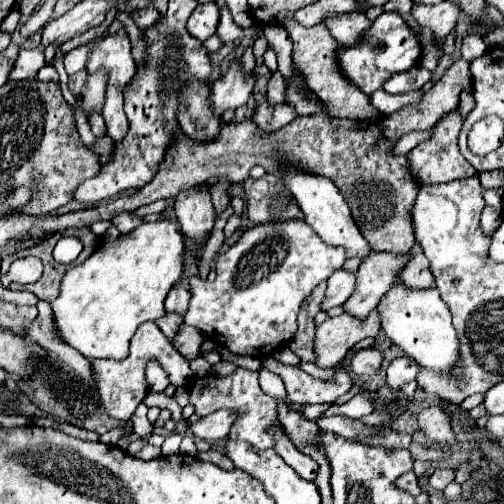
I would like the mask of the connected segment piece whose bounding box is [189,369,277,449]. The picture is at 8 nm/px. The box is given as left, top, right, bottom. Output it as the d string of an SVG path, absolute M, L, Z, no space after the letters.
M235 369L235 373L227 377L195 377L189 383L189 393L191 393L191 405L195 405L195 413L199 417L213 413L215 409L235 409L239 413L233 429L231 429L231 439L243 439L251 443L255 449L267 449L273 445L273 437L267 435L267 427L277 421L277 401L269 395L265 395L259 387L259 373L257 371L247 371L247 369Z

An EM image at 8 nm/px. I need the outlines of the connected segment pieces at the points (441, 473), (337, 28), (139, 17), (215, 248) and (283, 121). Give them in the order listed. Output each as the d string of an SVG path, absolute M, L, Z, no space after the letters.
M437 469L431 479L429 479L429 485L443 491L451 481L455 479L455 469Z
M355 11L355 13L343 13L343 15L335 13L335 17L327 17L323 25L329 27L331 35L337 41L343 41L345 45L355 45L355 41L359 41L359 37L371 27L371 21L365 17L365 13Z
M147 7L147 9L139 9L135 13L129 13L129 17L133 21L137 21L141 25L141 29L143 29L143 27L149 27L149 25L153 25L153 23L159 21L159 11L155 7L153 9Z
M230 205L223 213L220 213L216 217L215 224L211 232L211 237L209 237L201 250L201 264L199 266L198 274L201 279L207 278L210 272L209 263L211 263L215 255L218 253L225 240L224 227L228 218L233 213L233 208Z
M267 99L257 103L251 115L251 121L255 123L255 127L259 127L259 131L263 133L273 133L275 129L289 125L293 119L295 119L295 111L287 103L271 105Z

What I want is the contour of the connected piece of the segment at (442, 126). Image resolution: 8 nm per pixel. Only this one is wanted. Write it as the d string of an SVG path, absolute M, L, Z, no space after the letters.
M453 109L451 113L447 113L443 119L439 119L435 123L431 139L419 143L415 149L411 149L407 153L409 171L415 177L415 181L433 185L435 183L435 177L443 177L443 181L453 181L453 179L467 179L467 177L477 177L479 175L473 169L473 165L467 163L467 159L463 157L463 153L459 153L457 139L459 139L461 125L463 125L463 115L459 113L459 109Z

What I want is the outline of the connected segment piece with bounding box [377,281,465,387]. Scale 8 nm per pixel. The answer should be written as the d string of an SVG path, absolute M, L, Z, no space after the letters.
M397 281L391 291L381 299L379 303L381 313L381 327L385 335L401 347L415 363L419 363L423 369L441 373L441 375L453 375L459 381L459 387L465 385L463 377L455 371L461 369L461 357L459 357L459 337L455 333L455 327L451 323L451 311L447 309L447 303L441 299L437 289L405 289L401 281Z

